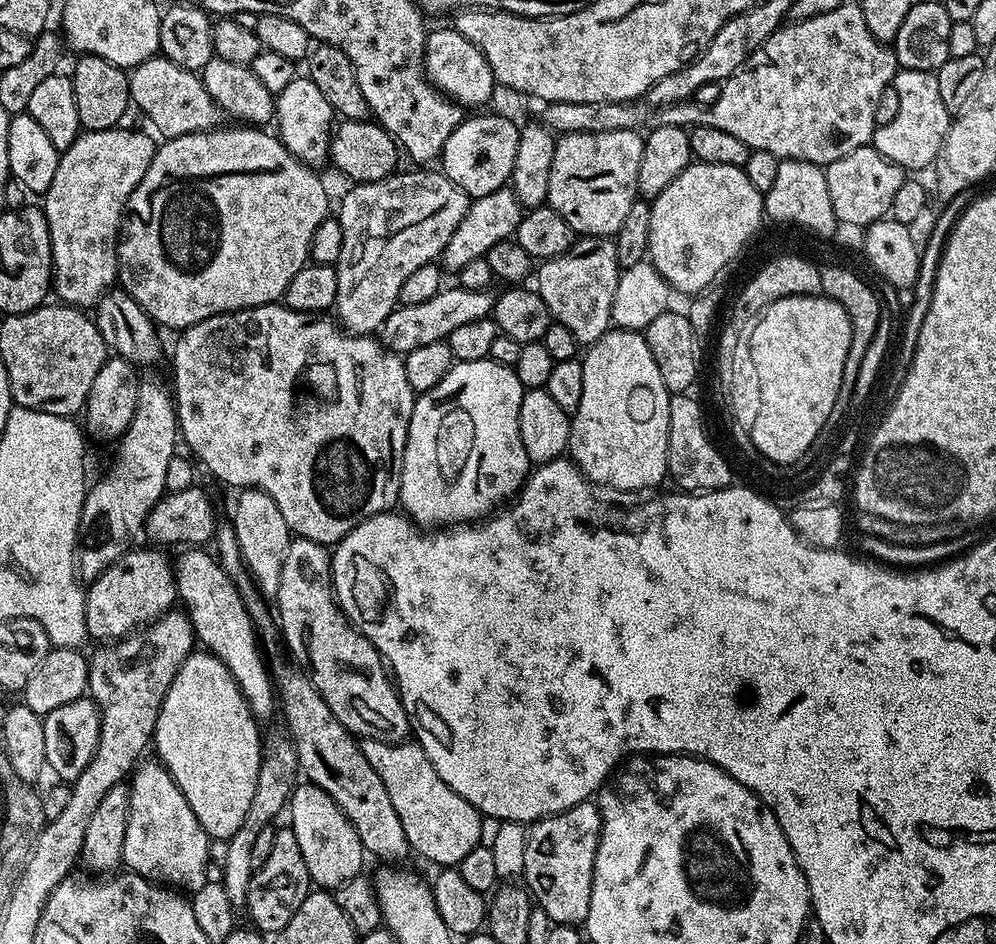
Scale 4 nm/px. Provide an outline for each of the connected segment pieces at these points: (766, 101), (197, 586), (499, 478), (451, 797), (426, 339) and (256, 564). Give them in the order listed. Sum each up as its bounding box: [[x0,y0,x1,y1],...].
[[542,2,897,166],[175,546,278,722],[398,359,530,526],[360,739,485,866],[378,286,494,354],[230,488,290,597]]

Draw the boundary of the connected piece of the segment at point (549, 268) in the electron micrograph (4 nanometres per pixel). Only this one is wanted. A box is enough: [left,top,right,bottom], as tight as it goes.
[536,236,621,345]

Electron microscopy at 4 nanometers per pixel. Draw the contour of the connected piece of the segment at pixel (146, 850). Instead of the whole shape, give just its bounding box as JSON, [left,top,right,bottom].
[123,762,210,894]

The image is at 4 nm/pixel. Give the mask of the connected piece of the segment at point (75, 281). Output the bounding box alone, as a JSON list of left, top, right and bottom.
[42,127,158,309]

